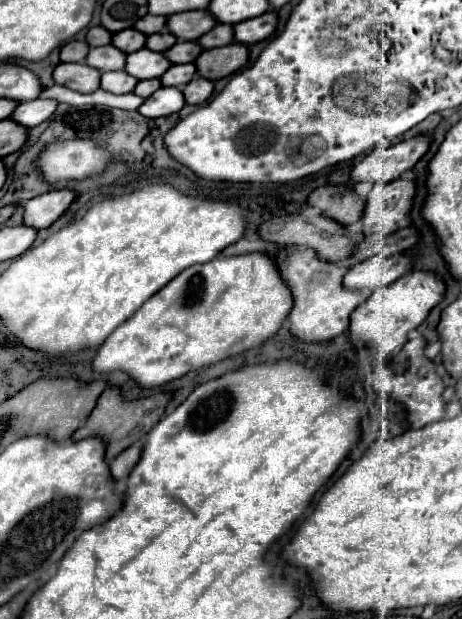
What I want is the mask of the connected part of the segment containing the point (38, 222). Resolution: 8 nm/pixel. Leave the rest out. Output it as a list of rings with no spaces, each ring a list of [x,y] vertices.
[[[52,190],[52,192],[46,192],[42,196],[28,200],[24,206],[22,224],[36,228],[36,230],[52,226],[64,214],[64,210],[70,206],[74,196],[76,194],[70,190]]]

